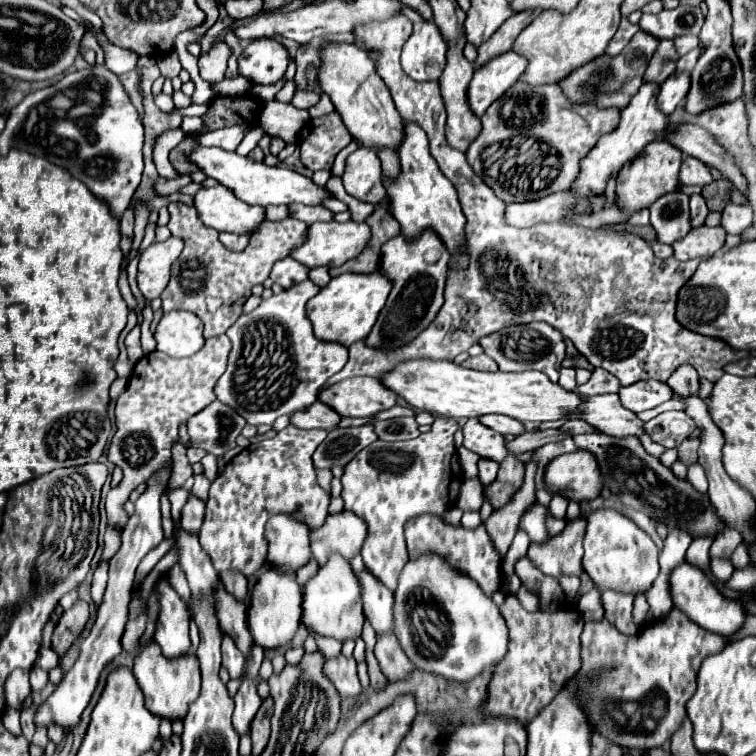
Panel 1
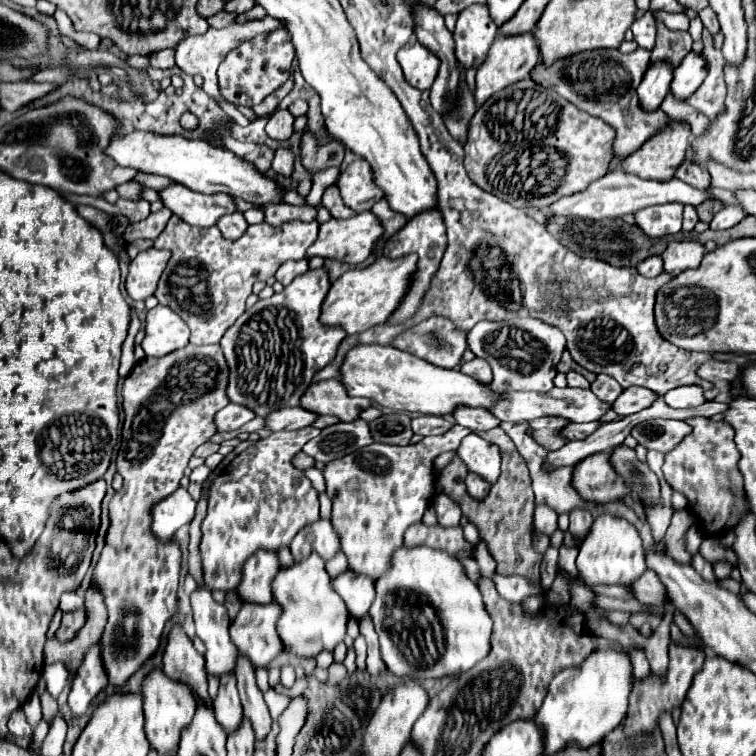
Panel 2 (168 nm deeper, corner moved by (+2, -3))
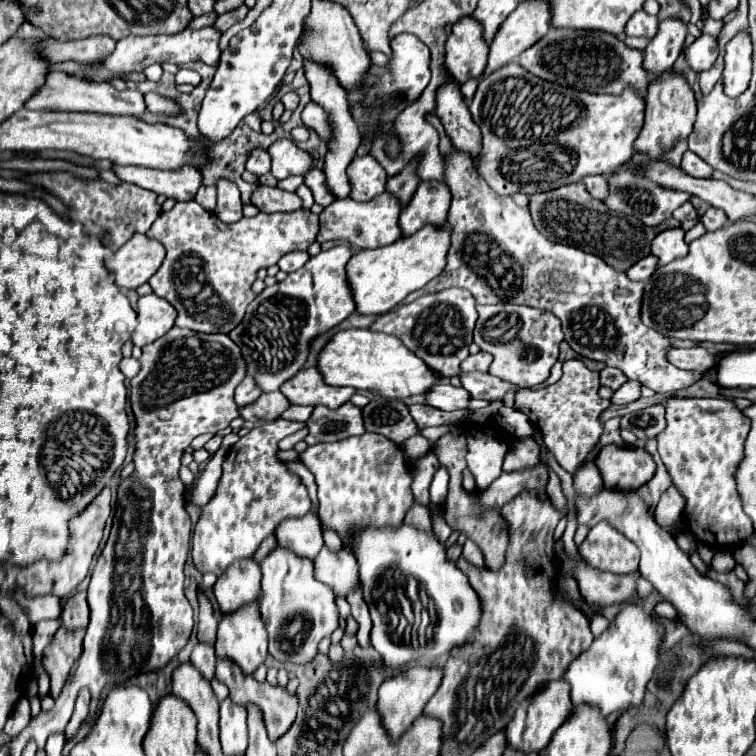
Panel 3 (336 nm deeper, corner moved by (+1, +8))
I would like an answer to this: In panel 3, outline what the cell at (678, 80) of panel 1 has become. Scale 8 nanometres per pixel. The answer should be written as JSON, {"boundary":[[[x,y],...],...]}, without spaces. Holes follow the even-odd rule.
{"boundary":[[[701,35],[699,39],[695,39],[691,45],[685,45],[683,49],[683,55],[689,63],[689,67],[695,71],[695,73],[701,73],[701,71],[707,71],[713,67],[719,51],[717,51],[717,39],[715,37],[707,37],[707,35]]]}

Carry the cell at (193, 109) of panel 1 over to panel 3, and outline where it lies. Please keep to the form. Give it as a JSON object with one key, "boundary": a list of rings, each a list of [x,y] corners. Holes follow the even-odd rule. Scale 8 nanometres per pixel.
{"boundary":[[[255,147],[251,153],[249,153],[249,159],[247,159],[247,171],[253,173],[253,175],[265,175],[269,173],[271,169],[271,155],[267,153],[267,149],[261,149],[261,147]]]}

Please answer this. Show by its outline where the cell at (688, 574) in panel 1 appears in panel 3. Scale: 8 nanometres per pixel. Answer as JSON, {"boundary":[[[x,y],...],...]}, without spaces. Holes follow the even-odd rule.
{"boundary":[[[579,561],[579,567],[575,569],[575,581],[579,585],[583,599],[587,603],[597,603],[601,607],[629,601],[637,593],[639,579],[641,579],[639,571],[629,575],[603,573],[599,569],[583,565],[583,561]]]}

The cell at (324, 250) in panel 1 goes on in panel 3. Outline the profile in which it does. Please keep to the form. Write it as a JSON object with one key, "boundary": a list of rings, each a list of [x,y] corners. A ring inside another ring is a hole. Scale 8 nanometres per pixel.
{"boundary":[[[381,193],[367,203],[357,203],[351,197],[339,199],[339,201],[331,203],[329,207],[325,207],[323,213],[319,215],[317,241],[323,243],[323,241],[345,239],[355,249],[377,249],[377,247],[389,245],[401,237],[401,231],[397,227],[399,211],[401,211],[399,201],[395,201],[395,197],[391,197],[389,193]]]}

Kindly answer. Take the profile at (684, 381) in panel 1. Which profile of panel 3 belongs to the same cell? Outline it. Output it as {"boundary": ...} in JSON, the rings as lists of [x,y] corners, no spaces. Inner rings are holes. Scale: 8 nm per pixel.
{"boundary":[[[669,397],[667,429],[659,433],[659,455],[673,485],[687,499],[685,521],[697,541],[715,549],[739,547],[753,533],[751,519],[741,509],[741,495],[735,483],[735,469],[743,457],[743,443],[749,433],[747,417],[729,399]]]}

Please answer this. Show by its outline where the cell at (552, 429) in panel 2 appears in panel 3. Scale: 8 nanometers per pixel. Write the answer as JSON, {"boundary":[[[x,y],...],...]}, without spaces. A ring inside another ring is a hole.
{"boundary":[[[579,359],[563,363],[563,377],[539,391],[523,389],[515,397],[515,409],[523,411],[533,427],[543,433],[543,443],[555,455],[559,465],[571,475],[577,471],[585,455],[593,449],[601,435],[599,413],[611,403],[599,397],[599,373],[587,369]]]}

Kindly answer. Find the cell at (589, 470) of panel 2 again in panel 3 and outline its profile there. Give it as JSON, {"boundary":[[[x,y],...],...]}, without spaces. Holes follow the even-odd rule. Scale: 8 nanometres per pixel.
{"boundary":[[[607,445],[603,447],[597,455],[595,455],[595,465],[603,477],[603,485],[609,491],[615,493],[629,493],[639,489],[641,485],[645,485],[653,473],[655,473],[655,463],[651,463],[649,453],[643,447],[617,447],[617,445]]]}

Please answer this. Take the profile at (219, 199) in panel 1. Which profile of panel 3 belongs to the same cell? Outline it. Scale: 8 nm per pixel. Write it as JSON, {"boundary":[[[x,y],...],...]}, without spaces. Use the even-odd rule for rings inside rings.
{"boundary":[[[117,167],[115,175],[131,185],[139,185],[143,189],[163,193],[175,201],[193,201],[203,177],[199,169],[179,169],[179,171],[163,171],[149,167]]]}

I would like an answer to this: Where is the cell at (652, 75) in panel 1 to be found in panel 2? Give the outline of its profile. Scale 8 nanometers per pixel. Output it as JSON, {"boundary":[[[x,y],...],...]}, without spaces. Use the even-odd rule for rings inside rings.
{"boundary":[[[660,20],[658,24],[658,36],[656,36],[656,46],[652,50],[652,62],[654,60],[670,60],[674,66],[680,64],[680,60],[690,52],[692,48],[692,38],[688,32],[674,32],[668,30]]]}

